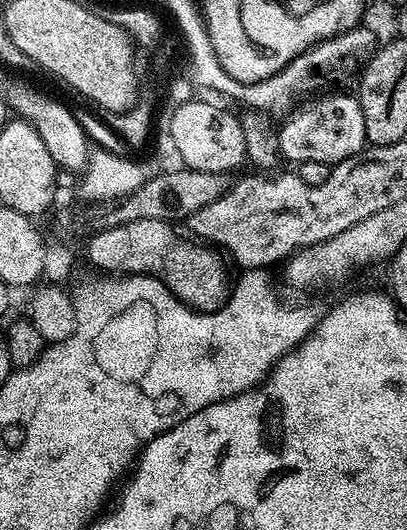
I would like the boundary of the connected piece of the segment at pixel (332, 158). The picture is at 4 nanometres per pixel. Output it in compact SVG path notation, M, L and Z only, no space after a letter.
M335 93L332 97L319 97L316 101L307 99L294 108L289 116L279 125L279 152L292 163L325 163L336 165L338 161L349 159L363 152L368 144L365 135L365 115L361 115L358 96L346 97L343 93Z

